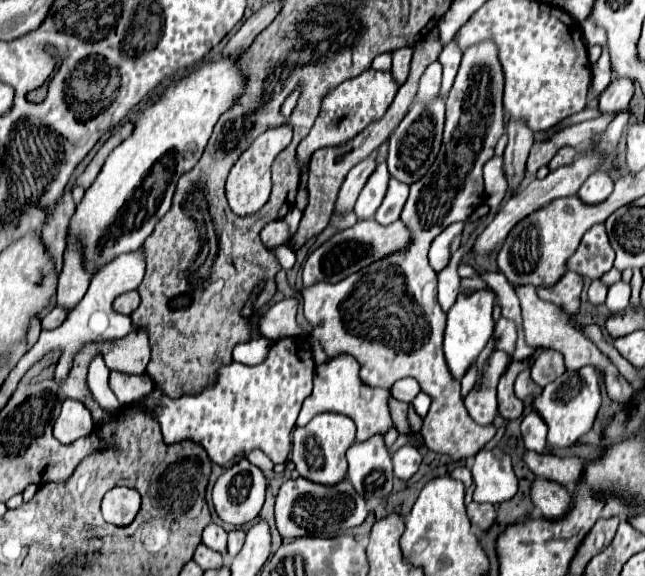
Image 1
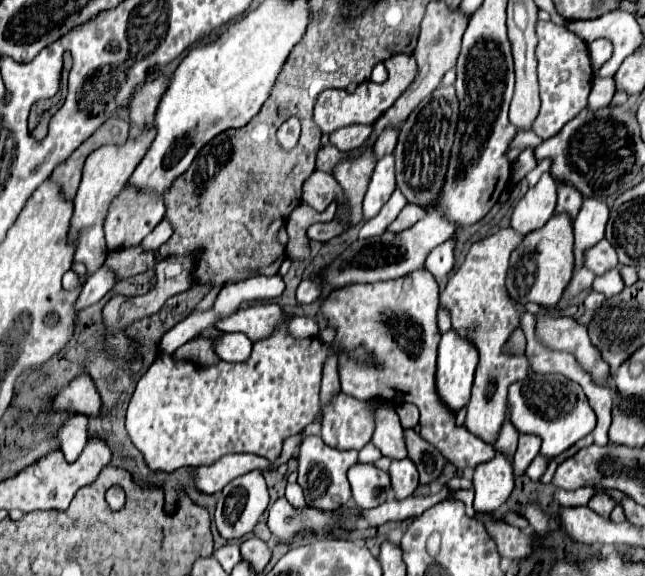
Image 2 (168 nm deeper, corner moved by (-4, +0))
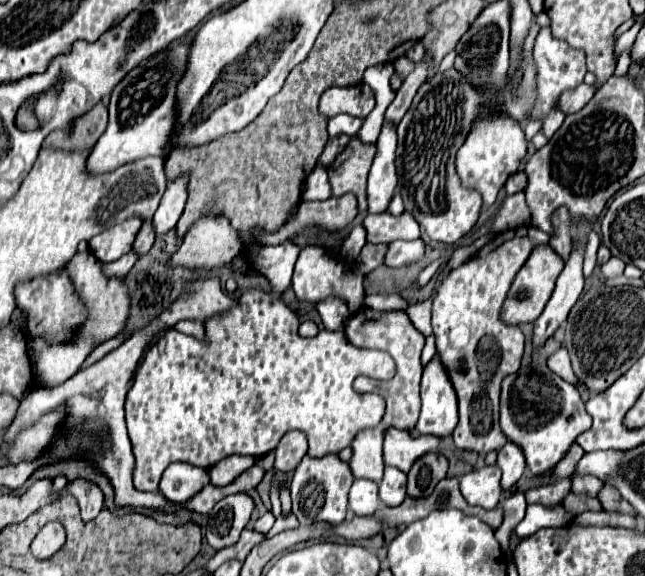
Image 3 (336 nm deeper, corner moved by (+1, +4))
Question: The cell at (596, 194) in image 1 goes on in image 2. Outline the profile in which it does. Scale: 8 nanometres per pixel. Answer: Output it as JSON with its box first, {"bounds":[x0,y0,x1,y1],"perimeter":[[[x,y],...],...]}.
{"bounds":[575,198,609,268],"perimeter":[[[585,198],[575,218],[575,268],[583,266],[583,252],[605,236],[609,206],[603,198]]]}

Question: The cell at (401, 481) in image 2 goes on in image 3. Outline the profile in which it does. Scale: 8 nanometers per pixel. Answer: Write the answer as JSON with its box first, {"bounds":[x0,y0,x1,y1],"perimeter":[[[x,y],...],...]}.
{"bounds":[380,466,406,506],"perimeter":[[[388,466],[380,482],[380,500],[384,506],[400,506],[406,498],[406,474]]]}

